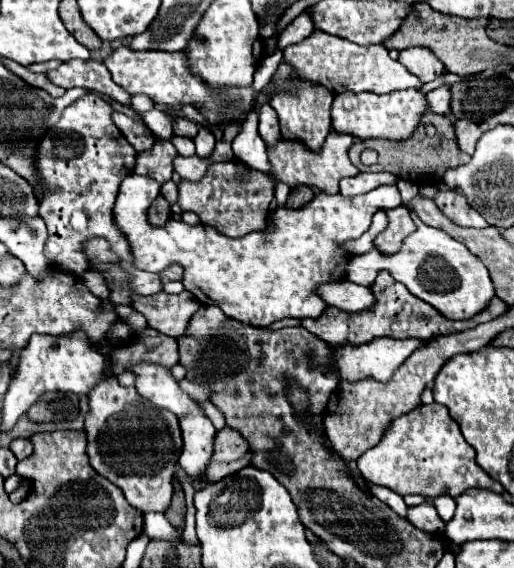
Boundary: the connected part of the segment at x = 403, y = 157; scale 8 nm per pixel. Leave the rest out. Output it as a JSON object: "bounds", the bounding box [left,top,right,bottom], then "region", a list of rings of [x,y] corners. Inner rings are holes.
{"bounds":[360,112,470,186],"region":[[[424,112],[416,132],[406,140],[386,140],[386,138],[370,140],[368,138],[366,142],[360,140],[360,146],[374,148],[378,152],[378,162],[374,166],[366,168],[368,172],[392,172],[398,178],[414,182],[418,186],[426,186],[426,184],[436,186],[448,168],[456,168],[470,160],[468,154],[464,154],[460,148],[456,148],[454,124],[446,116],[438,116],[438,114],[430,114],[430,112]]]}

